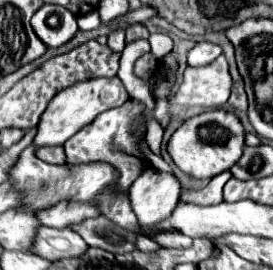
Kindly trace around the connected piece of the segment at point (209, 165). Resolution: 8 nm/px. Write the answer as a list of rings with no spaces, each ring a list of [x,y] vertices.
[[[210,110],[186,120],[168,142],[168,154],[176,168],[192,178],[212,178],[224,170],[230,170],[242,156],[244,128],[240,120],[226,110]]]

